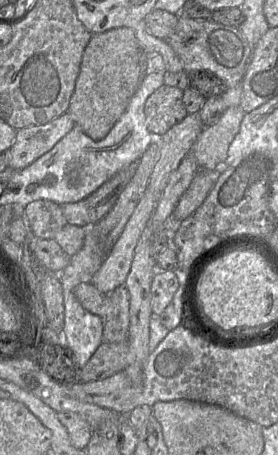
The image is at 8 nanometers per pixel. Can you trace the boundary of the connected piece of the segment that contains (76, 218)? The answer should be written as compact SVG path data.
M135 161L119 171L85 199L60 205L68 224L91 227L104 218L131 180L137 164Z

